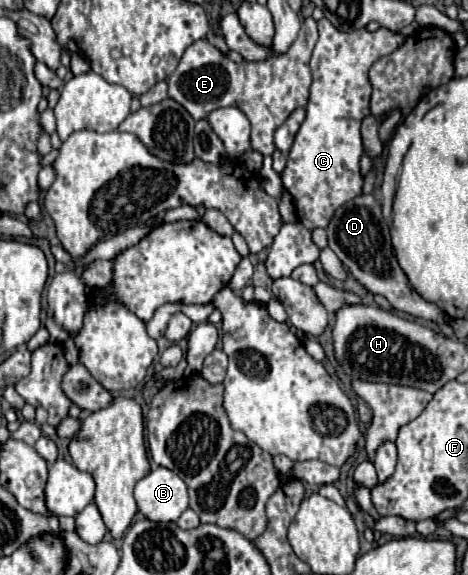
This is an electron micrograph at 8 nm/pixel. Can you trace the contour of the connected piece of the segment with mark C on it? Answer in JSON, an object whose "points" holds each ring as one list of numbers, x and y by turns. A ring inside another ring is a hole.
{"points":[[322,18,318,22,318,32,320,32,320,38,316,42,316,48,314,48,312,60,310,60,314,80,310,86,310,100,306,106,306,118,296,134,294,146,288,154,288,164,282,172,284,188,292,194,296,210,298,210,296,212,298,222,302,226,306,226,308,230,326,228,336,208,340,208,348,200,354,200,358,194,362,194,364,178,360,174,360,156,364,154,364,144,362,144,360,124,362,124,362,118,366,118,370,114,372,86,368,82,368,68,380,56,394,52,406,40,406,36,402,32,386,30,384,26,378,28,376,32,370,32,366,28,354,30,354,32,340,32,326,18]]}

